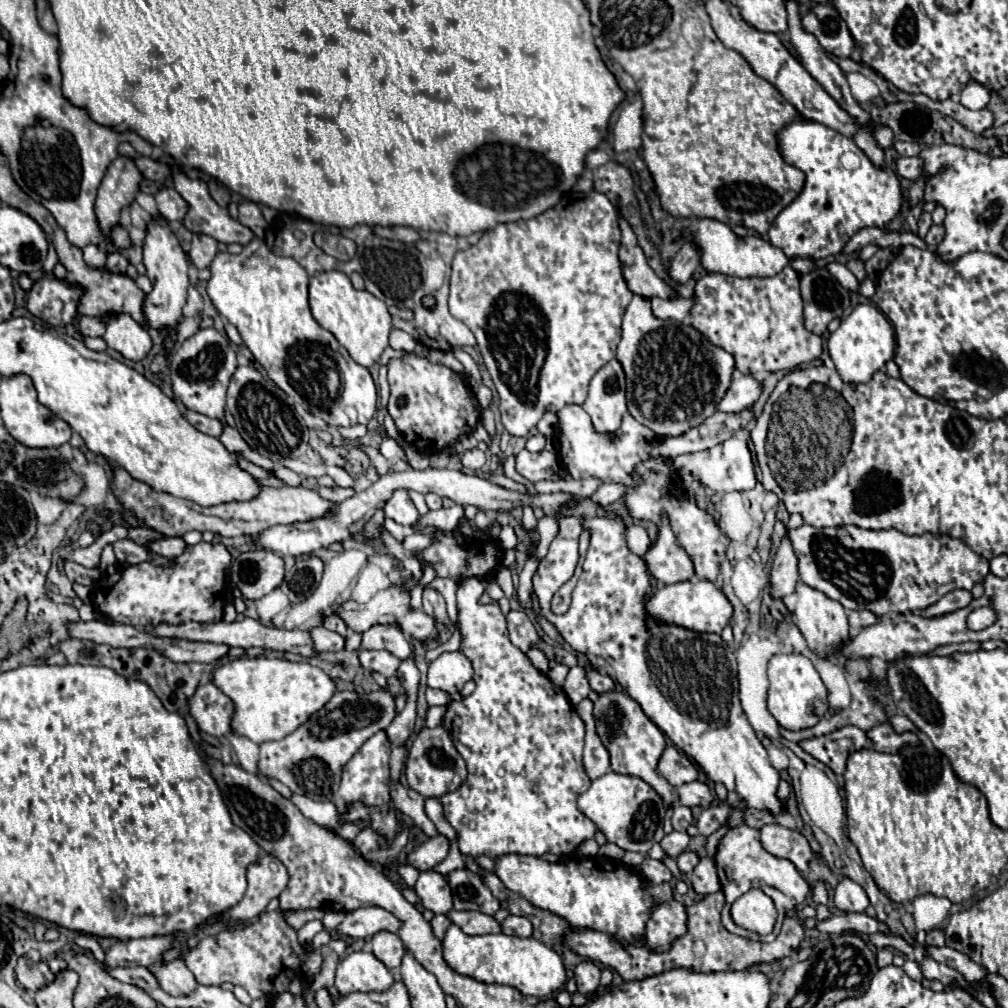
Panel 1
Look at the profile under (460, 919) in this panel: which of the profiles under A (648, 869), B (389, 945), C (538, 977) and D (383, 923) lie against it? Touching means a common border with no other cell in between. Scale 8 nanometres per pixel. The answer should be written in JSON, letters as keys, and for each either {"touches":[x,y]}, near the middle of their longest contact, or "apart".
{"A":"apart","B":"apart","C":{"touches":[473,934]},"D":"apart"}

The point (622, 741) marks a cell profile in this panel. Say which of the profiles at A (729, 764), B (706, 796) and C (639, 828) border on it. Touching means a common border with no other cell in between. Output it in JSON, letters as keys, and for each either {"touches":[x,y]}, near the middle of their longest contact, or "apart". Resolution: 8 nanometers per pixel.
{"A":{"touches":[645,713]},"B":{"touches":[677,795]},"C":{"touches":[643,781]}}

